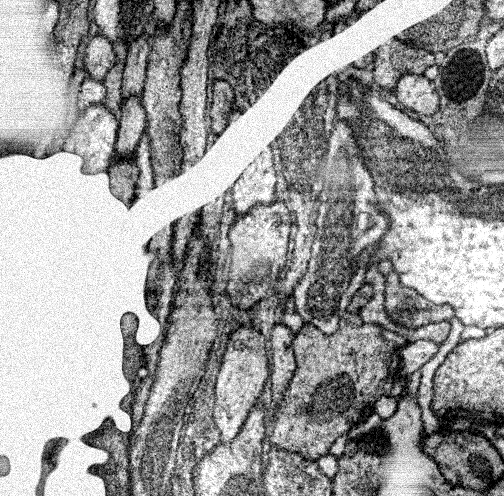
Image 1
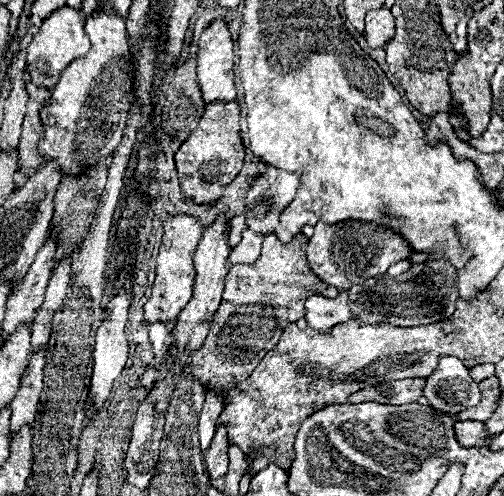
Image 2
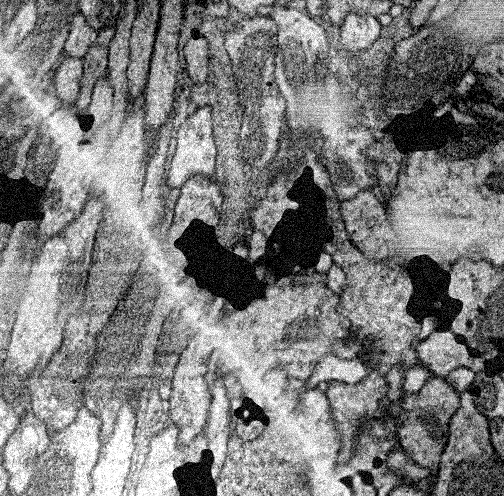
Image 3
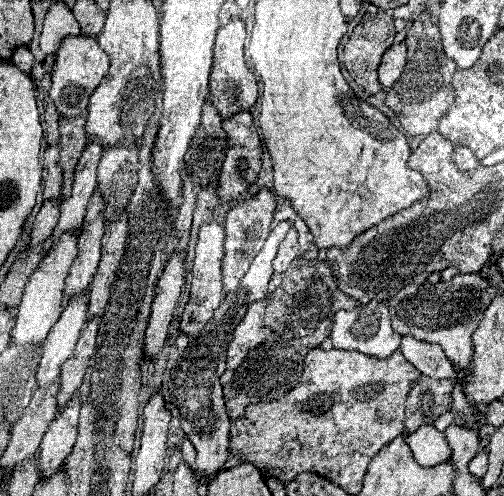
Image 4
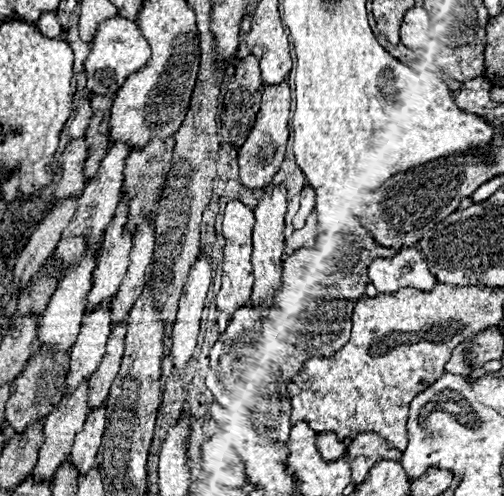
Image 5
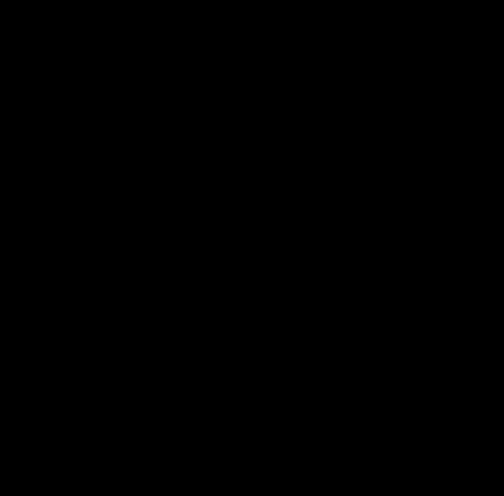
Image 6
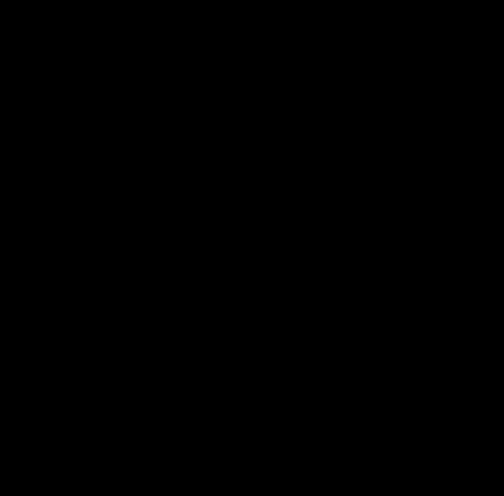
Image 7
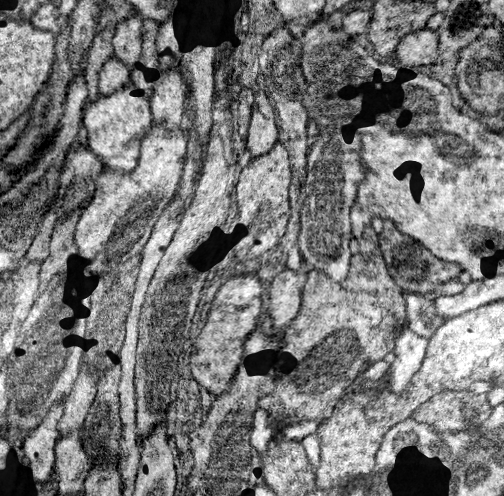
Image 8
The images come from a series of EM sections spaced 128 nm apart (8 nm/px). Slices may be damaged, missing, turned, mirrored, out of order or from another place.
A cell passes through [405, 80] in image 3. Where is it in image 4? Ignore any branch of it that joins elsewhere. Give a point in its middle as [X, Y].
[487, 97]

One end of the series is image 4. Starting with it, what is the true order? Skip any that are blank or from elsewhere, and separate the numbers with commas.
4, 5, 2, 8, 1, 3

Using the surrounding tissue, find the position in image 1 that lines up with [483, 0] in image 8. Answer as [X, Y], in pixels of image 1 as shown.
[481, 57]

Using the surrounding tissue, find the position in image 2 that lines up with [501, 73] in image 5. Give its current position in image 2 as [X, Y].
[455, 109]

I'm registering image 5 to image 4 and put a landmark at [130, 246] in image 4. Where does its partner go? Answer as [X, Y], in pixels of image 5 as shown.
[167, 212]

